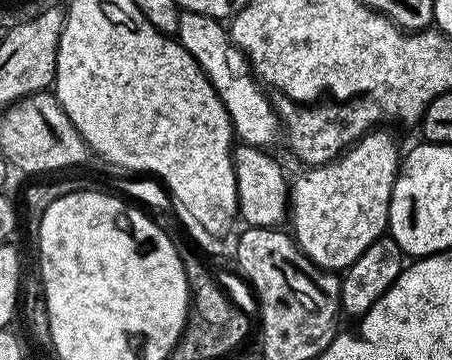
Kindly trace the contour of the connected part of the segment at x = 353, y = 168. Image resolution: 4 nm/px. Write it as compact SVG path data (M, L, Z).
M376 127L369 133L364 133L354 145L345 153L340 153L334 161L325 163L324 165L316 165L314 167L304 168L301 174L289 189L289 225L292 225L291 233L296 240L296 245L299 250L302 251L315 265L321 266L323 269L330 269L331 272L345 271L351 266L357 259L360 258L361 251L365 251L367 247L379 237L384 236L388 232L389 226L387 220L389 219L389 203L391 202L391 196L393 195L393 187L395 186L395 180L399 174L399 167L401 164L401 149L399 153L399 145L395 142L395 137L391 133L386 133L386 128Z

